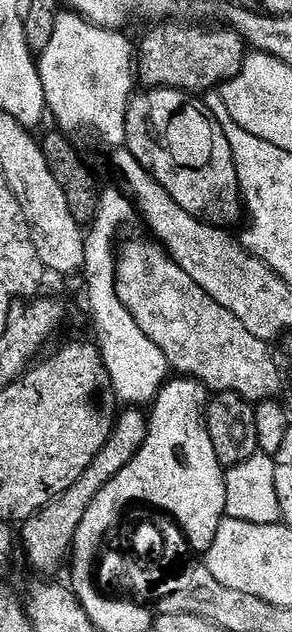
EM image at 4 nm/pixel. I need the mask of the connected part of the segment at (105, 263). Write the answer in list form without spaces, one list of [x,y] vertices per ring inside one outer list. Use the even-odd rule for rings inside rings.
[[[118,190],[100,191],[101,202],[97,205],[97,215],[85,236],[83,279],[85,278],[85,294],[89,297],[89,310],[93,313],[93,326],[97,329],[95,345],[100,350],[103,364],[111,376],[117,401],[129,408],[141,408],[144,407],[144,402],[146,405],[156,398],[170,377],[171,367],[162,349],[135,324],[134,317],[119,300],[116,291],[118,255],[115,253],[113,241],[116,240],[117,233],[135,218],[135,207],[128,193]]]

